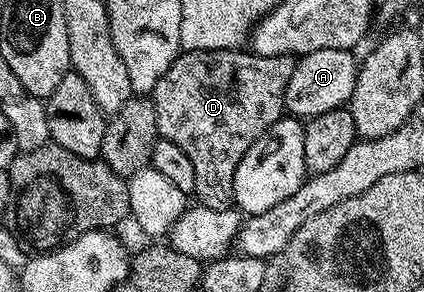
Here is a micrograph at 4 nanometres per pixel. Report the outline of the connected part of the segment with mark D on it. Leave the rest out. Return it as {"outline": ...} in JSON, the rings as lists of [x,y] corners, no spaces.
{"outline":[[[242,48],[188,49],[180,52],[169,71],[157,79],[157,87],[149,96],[157,111],[159,136],[164,141],[177,143],[177,147],[189,155],[189,163],[193,163],[193,172],[197,174],[194,196],[198,204],[213,211],[232,208],[235,200],[233,175],[237,175],[237,163],[241,163],[245,151],[249,151],[249,147],[253,147],[253,143],[257,143],[257,139],[261,139],[261,135],[284,116],[283,92],[289,85],[295,63],[296,58],[291,55],[259,57]]]}

